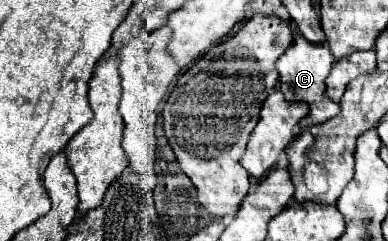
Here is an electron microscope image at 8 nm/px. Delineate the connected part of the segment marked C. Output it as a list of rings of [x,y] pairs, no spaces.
[[[301,34],[295,36],[291,50],[287,50],[275,62],[275,68],[281,74],[281,92],[285,94],[285,98],[287,100],[301,100],[301,102],[307,102],[307,106],[309,106],[307,118],[303,118],[303,122],[299,124],[301,128],[321,124],[339,112],[339,104],[325,96],[325,78],[329,76],[333,62],[335,62],[333,54],[329,52],[327,46],[313,46]]]

